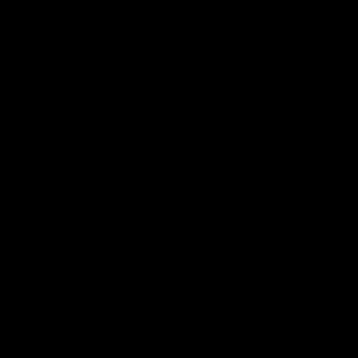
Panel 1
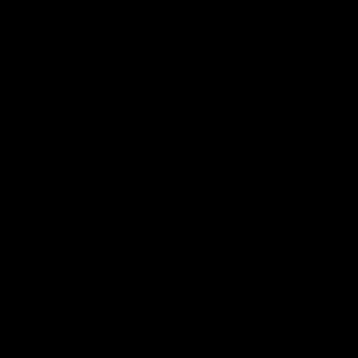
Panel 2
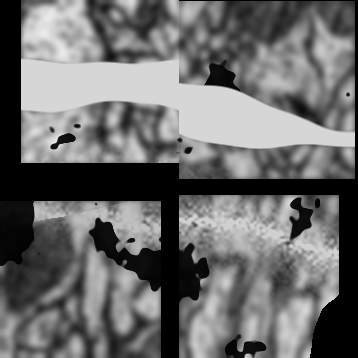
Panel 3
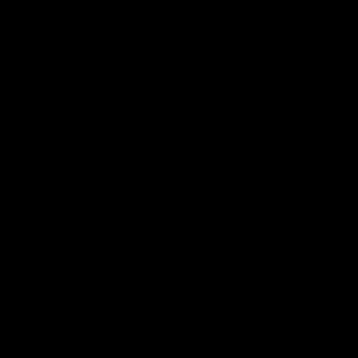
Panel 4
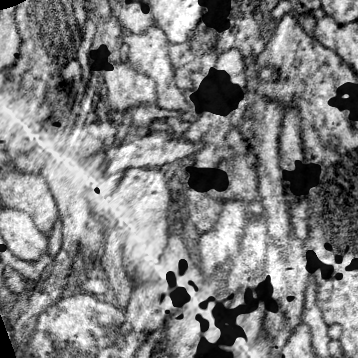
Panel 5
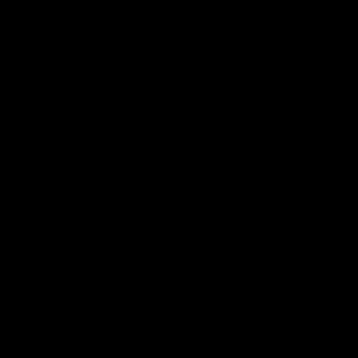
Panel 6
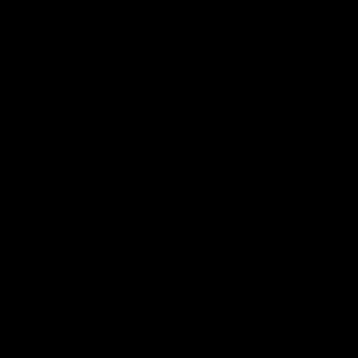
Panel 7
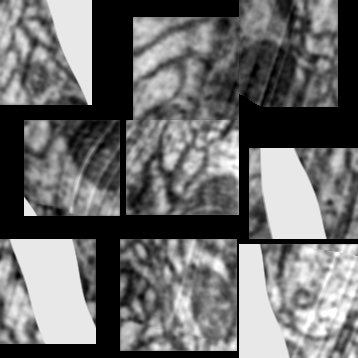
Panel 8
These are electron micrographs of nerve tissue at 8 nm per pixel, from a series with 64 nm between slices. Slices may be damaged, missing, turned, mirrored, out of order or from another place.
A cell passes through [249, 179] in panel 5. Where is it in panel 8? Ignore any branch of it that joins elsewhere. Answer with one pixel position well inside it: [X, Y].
[85, 249]

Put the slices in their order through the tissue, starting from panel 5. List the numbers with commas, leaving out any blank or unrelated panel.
5, 8, 3

